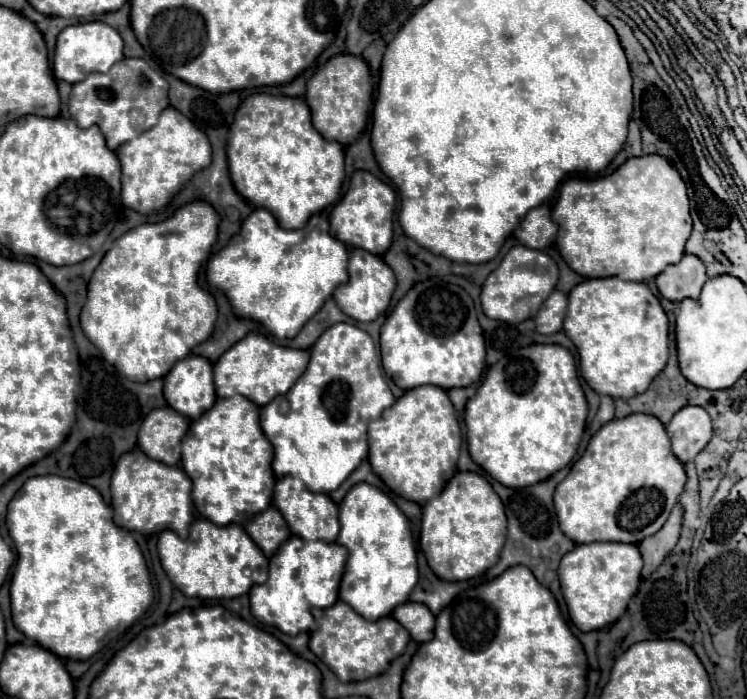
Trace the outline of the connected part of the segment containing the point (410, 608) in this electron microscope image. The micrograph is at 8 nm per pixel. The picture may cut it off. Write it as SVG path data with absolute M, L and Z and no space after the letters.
M407 601L399 607L395 607L393 617L411 633L411 637L417 643L431 641L433 627L435 627L435 615L423 603Z

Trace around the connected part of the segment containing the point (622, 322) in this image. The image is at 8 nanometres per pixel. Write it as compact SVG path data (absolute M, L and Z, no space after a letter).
M601 277L575 285L569 293L565 333L579 351L583 379L599 395L633 397L643 393L669 359L667 315L641 281Z

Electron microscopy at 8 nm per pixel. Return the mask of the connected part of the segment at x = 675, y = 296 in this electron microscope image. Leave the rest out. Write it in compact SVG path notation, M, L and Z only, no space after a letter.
M683 255L675 265L669 265L655 277L659 293L669 301L681 301L685 297L699 297L701 287L707 281L705 265L695 255Z

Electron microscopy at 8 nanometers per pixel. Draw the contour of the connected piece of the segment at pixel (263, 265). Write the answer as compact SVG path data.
M255 209L241 227L241 233L221 249L207 265L207 281L213 287L225 291L231 307L239 317L251 317L267 327L277 339L291 339L311 319L317 309L331 297L333 289L347 281L347 247L329 235L329 221L321 215L313 215L299 231L283 229L275 215L267 209Z

